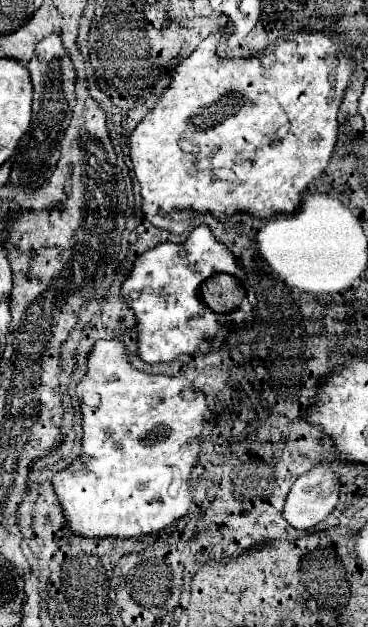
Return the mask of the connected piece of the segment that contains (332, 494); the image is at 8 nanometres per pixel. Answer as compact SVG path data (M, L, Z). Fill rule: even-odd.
M317 462L309 472L299 476L297 482L293 484L283 510L285 520L297 530L313 528L315 524L323 522L333 512L339 500L339 488L341 488L341 482L337 474L337 462Z

